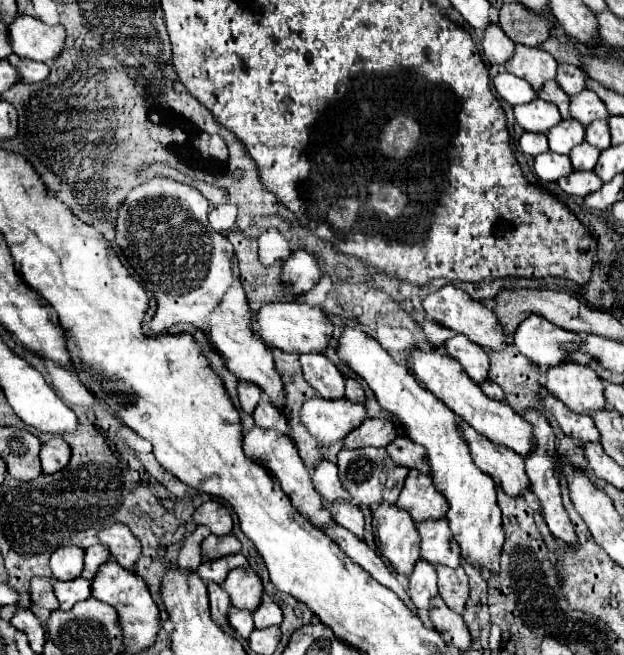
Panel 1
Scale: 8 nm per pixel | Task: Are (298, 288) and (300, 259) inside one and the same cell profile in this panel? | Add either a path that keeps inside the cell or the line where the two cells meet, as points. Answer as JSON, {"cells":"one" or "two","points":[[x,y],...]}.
{"cells":"one","points":[[303,279]]}

